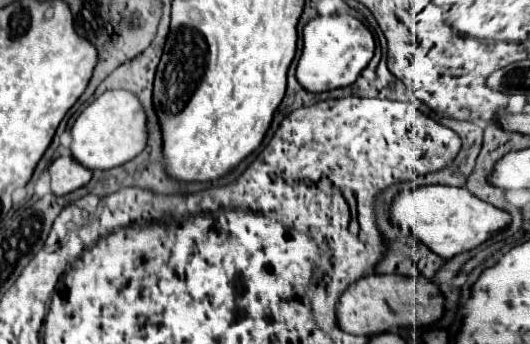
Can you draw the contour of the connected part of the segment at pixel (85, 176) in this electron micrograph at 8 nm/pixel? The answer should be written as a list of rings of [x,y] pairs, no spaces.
[[[71,155],[57,157],[49,165],[49,173],[51,173],[51,189],[55,195],[67,195],[87,185],[91,179],[91,171],[87,171],[87,167],[83,167],[81,163],[75,163]]]

